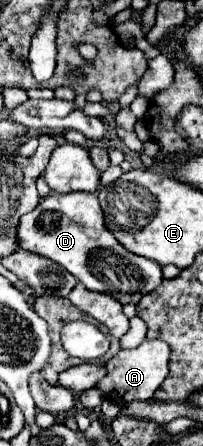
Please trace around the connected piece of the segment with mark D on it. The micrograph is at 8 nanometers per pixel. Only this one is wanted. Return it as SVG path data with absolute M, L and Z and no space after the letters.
M50 192L46 198L40 198L38 206L20 218L16 238L20 250L58 262L88 290L110 294L122 304L136 304L164 280L156 262L128 252L106 230L98 196L92 192Z

